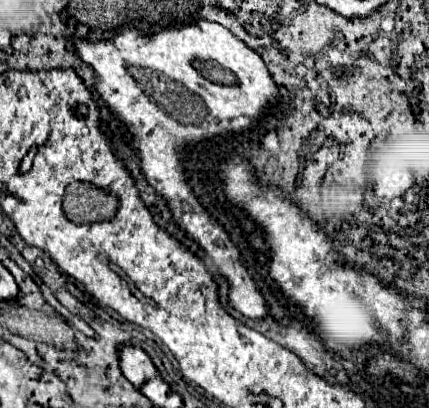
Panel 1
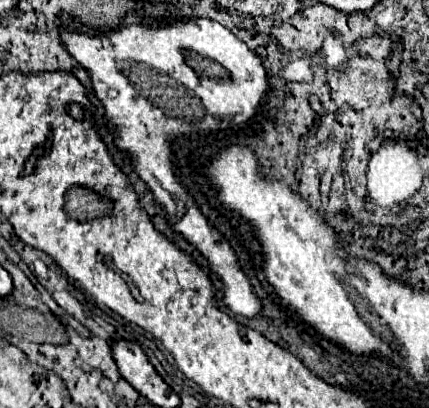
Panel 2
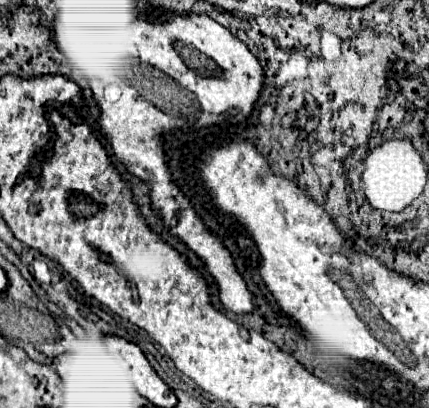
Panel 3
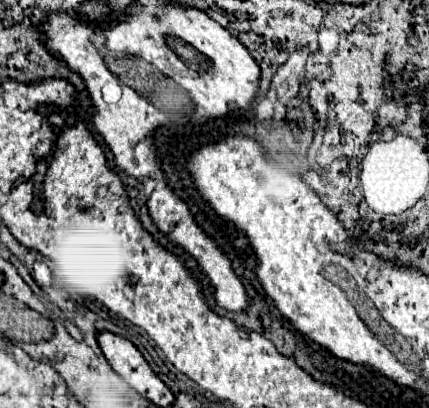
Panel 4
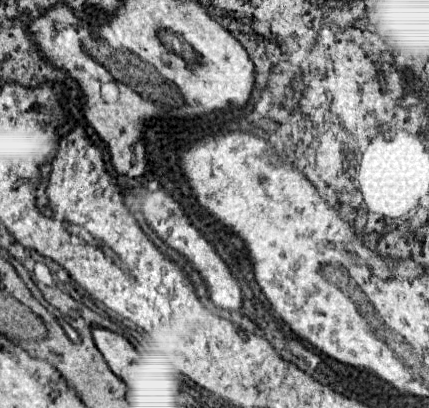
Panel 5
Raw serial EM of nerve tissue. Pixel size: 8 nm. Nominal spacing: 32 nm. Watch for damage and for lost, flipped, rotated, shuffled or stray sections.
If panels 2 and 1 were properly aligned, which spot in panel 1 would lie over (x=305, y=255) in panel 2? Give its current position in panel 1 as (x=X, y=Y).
(x=305, y=255)

